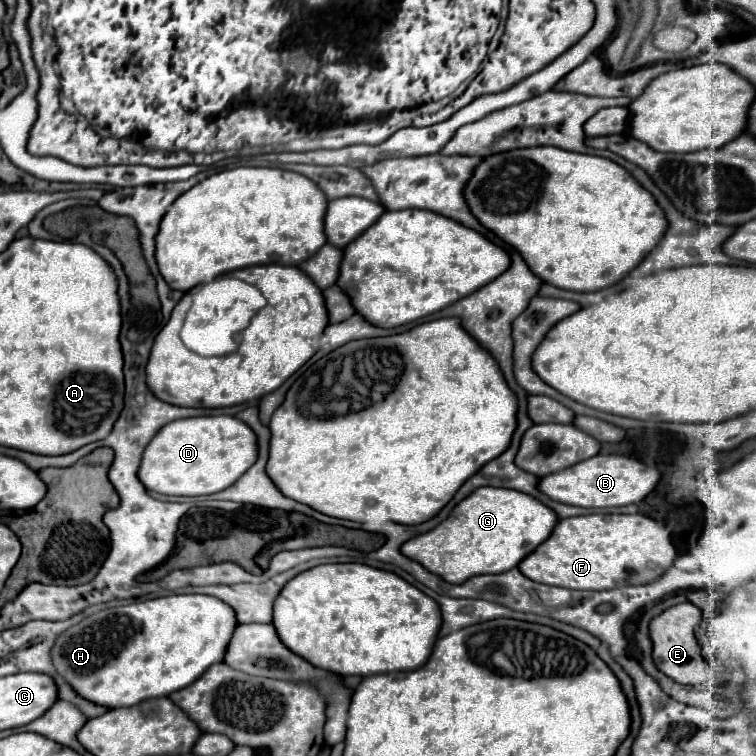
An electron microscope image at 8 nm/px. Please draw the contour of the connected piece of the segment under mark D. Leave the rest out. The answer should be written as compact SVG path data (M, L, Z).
M234 416L174 420L158 430L142 452L138 478L150 492L168 496L204 496L232 486L256 458L256 434Z

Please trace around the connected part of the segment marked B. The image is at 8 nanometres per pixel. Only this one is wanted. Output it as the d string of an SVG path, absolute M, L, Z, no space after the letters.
M596 454L578 462L566 470L540 478L538 490L556 502L582 506L582 508L616 508L628 504L640 504L658 484L660 472L654 466L646 466L634 456L622 454Z

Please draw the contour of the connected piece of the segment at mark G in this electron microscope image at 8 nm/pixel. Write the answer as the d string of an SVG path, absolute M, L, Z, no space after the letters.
M478 488L456 504L450 516L434 530L404 542L400 552L442 580L462 584L478 574L512 570L550 536L556 522L556 512L528 494L506 488Z

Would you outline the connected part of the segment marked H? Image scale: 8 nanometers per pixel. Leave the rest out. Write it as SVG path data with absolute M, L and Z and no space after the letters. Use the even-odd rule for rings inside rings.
M172 594L146 602L133 602L128 606L106 608L84 618L56 638L50 656L56 672L84 700L106 708L134 706L142 700L162 698L182 690L202 676L202 672L214 662L222 662L230 630L234 630L236 624L238 622L234 620L234 614L230 614L230 606L222 606L216 598L202 594Z

